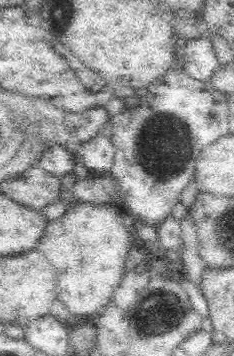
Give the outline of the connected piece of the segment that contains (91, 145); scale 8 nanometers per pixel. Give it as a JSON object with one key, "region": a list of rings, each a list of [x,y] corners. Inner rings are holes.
{"region":[[[99,133],[77,143],[73,154],[90,172],[111,170],[114,163],[114,145],[107,136]]]}

